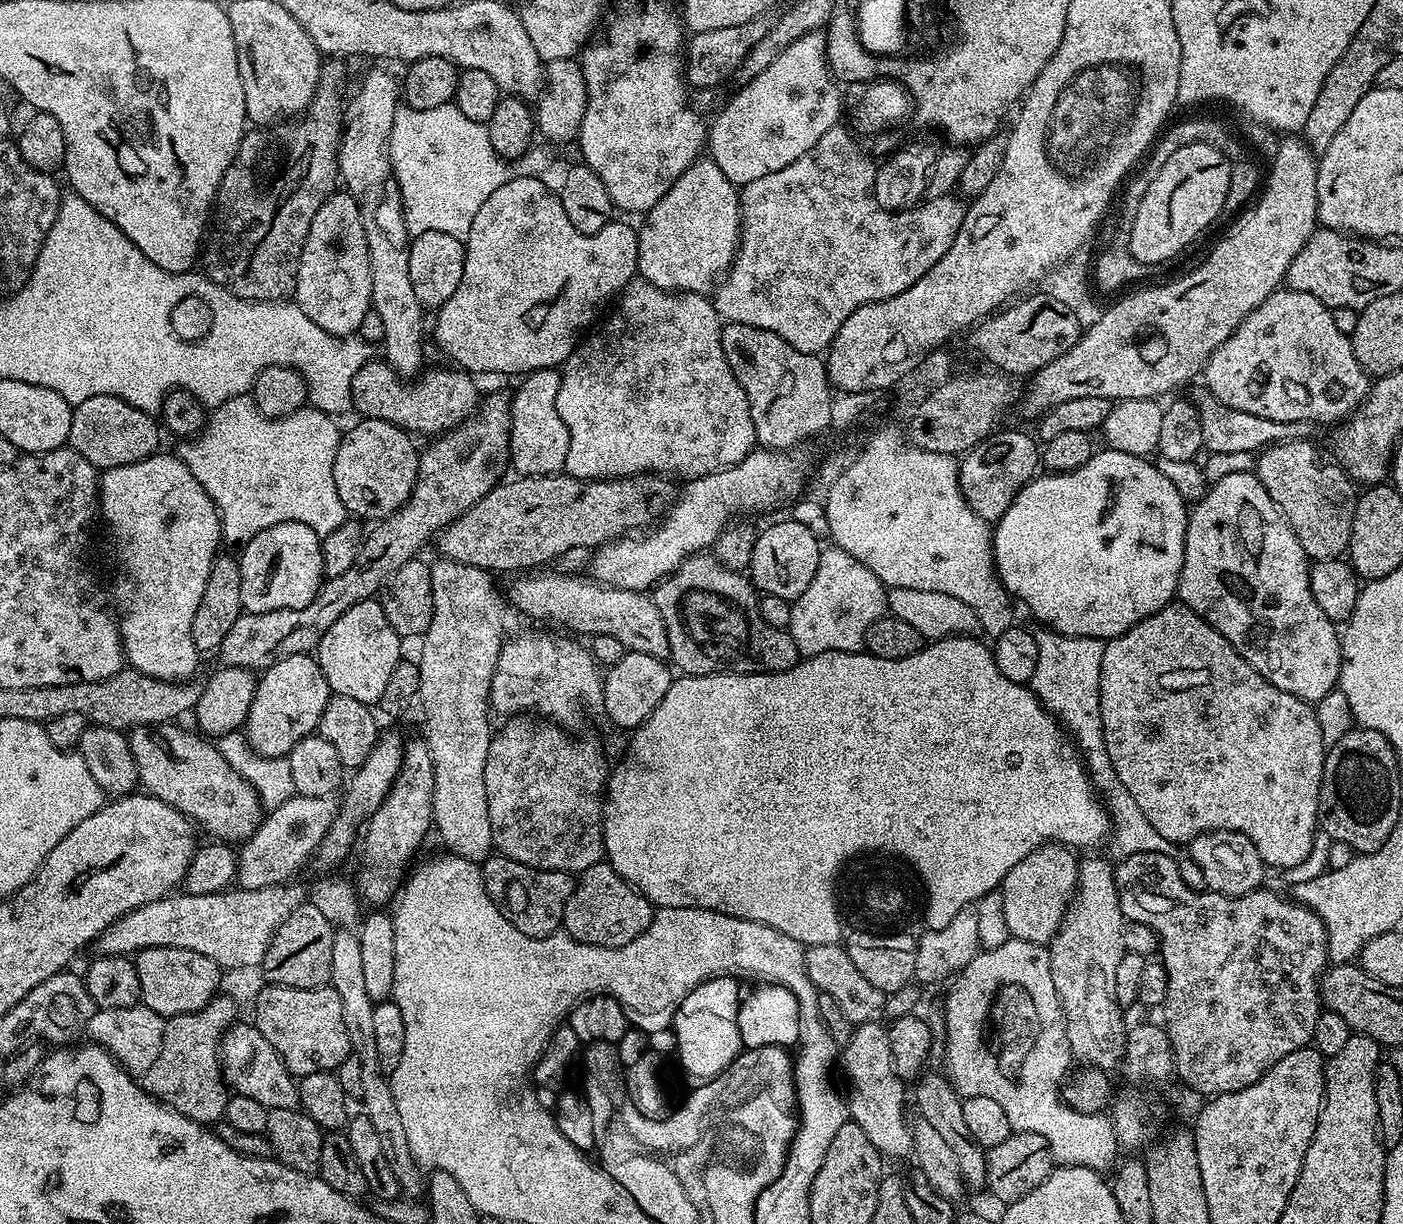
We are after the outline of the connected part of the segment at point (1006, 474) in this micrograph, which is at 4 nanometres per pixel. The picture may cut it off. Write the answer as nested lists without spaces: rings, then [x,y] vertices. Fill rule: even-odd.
[[[997,430],[963,453],[959,461],[960,489],[974,514],[989,522],[1002,519],[1016,495],[1036,479],[1042,468],[1042,452],[1033,440],[1024,432]]]

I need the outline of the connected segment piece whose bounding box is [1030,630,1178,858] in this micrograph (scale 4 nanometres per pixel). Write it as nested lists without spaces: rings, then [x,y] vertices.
[[[1051,630],[1037,631],[1035,637],[1038,642],[1038,670],[1034,670],[1030,687],[1044,708],[1064,725],[1068,735],[1080,749],[1093,785],[1110,813],[1110,845],[1117,852],[1117,857],[1151,852],[1175,857],[1178,852],[1177,845],[1162,838],[1162,834],[1158,834],[1158,830],[1154,830],[1154,826],[1146,822],[1146,814],[1138,810],[1138,802],[1134,802],[1134,798],[1130,798],[1130,790],[1122,786],[1106,750],[1100,709],[1100,675],[1105,641],[1098,638],[1063,636]]]

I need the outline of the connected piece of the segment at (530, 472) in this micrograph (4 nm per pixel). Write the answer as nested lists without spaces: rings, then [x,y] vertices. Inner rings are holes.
[[[543,368],[527,373],[524,380],[511,393],[512,421],[508,431],[508,455],[517,477],[554,476],[564,472],[566,450],[570,450],[570,430],[558,414],[558,386],[560,372]]]

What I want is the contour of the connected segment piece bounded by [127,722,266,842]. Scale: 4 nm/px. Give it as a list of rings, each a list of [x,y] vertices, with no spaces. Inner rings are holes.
[[[176,722],[143,724],[127,733],[143,791],[174,806],[193,825],[204,827],[212,835],[209,837],[217,841],[247,840],[256,833],[256,827],[266,815],[258,794],[244,781],[242,774],[222,758],[219,747],[211,739],[197,734],[191,727],[180,726]]]

